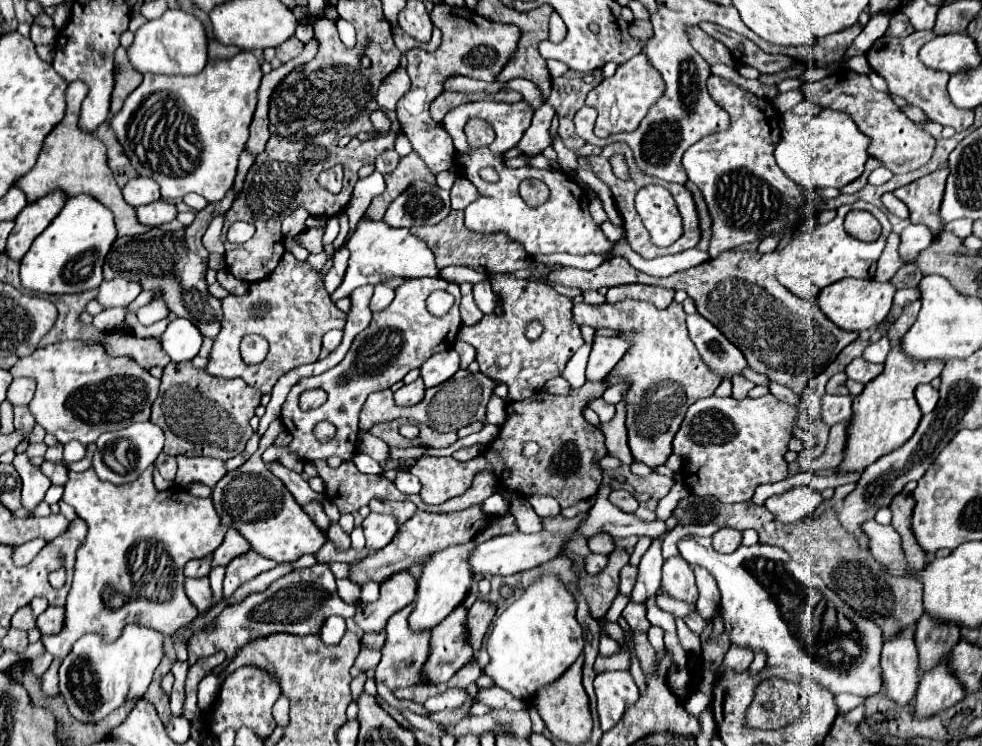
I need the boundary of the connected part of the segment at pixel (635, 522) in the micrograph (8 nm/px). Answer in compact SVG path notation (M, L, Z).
M602 486L598 490L598 500L590 508L588 516L580 522L580 526L574 530L574 534L582 536L584 540L590 540L592 536L606 532L612 538L616 536L646 536L650 540L656 540L662 534L668 534L666 522L652 520L652 522L642 522L636 514L626 514L620 508L616 508L610 500L610 486Z

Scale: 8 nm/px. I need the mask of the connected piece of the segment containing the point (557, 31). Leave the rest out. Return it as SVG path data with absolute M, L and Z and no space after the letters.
M552 14L552 18L550 18L550 42L560 42L562 38L566 36L566 24L564 24L564 20L560 18L560 14Z

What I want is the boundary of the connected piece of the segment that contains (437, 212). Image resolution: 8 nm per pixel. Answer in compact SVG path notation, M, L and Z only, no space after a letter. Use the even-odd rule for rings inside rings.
M416 180L386 210L384 220L394 228L438 224L450 214L450 192Z

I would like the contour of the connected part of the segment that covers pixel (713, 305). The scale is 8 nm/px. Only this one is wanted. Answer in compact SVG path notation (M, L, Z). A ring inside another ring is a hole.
M728 250L694 268L666 278L656 278L634 270L624 258L610 258L594 270L562 268L560 274L556 274L556 282L564 282L564 286L580 290L600 290L602 286L612 288L634 282L684 290L694 300L698 312L740 348L750 368L800 394L808 380L824 372L826 366L858 338L858 334L840 330L824 316L824 312L820 316L820 308L816 304L786 290L774 276L778 260L780 250L768 254L760 254L758 250Z

